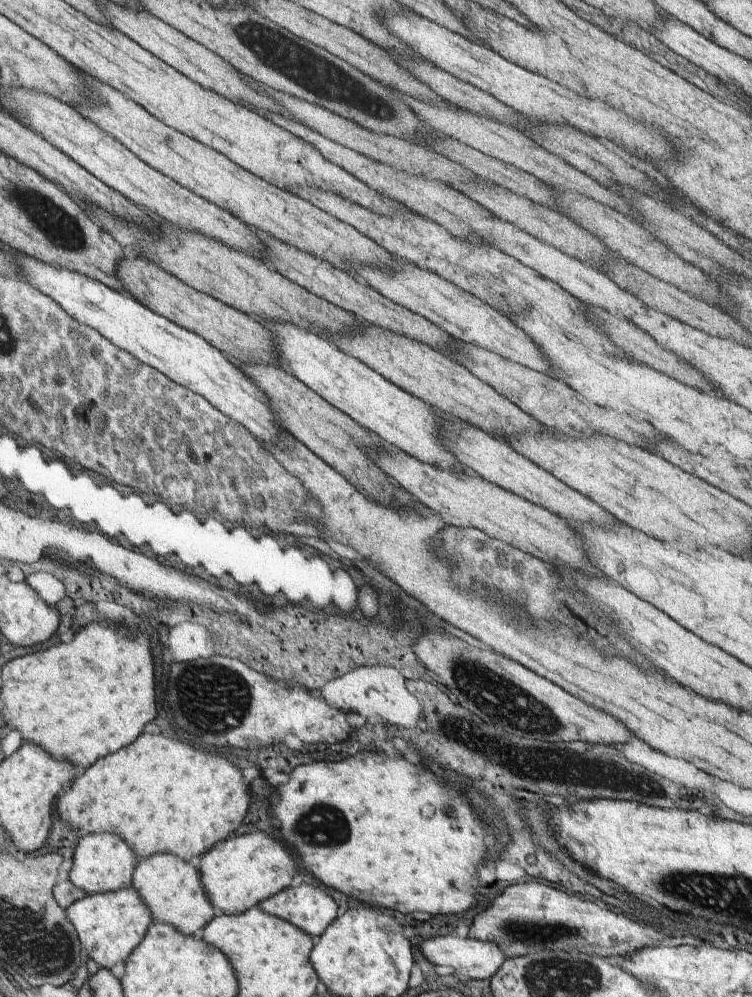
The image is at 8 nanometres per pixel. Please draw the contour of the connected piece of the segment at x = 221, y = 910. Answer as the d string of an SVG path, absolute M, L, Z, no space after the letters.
M263 832L232 835L212 846L195 863L211 905L217 914L222 915L239 915L258 906L263 900L290 887L292 878L299 871L286 845Z

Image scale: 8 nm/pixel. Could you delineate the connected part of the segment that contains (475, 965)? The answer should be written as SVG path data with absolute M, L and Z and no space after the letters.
M430 932L420 943L419 949L428 962L432 962L437 969L446 973L448 980L453 972L456 972L458 976L466 976L474 980L490 978L506 960L505 954L496 943L479 941L470 937L460 938L446 932L436 932L436 934Z

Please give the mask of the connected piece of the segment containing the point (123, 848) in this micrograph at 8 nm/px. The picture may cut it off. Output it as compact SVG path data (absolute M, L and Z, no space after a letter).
M88 833L82 835L73 856L68 879L76 888L88 895L130 888L138 858L127 841L114 833Z

